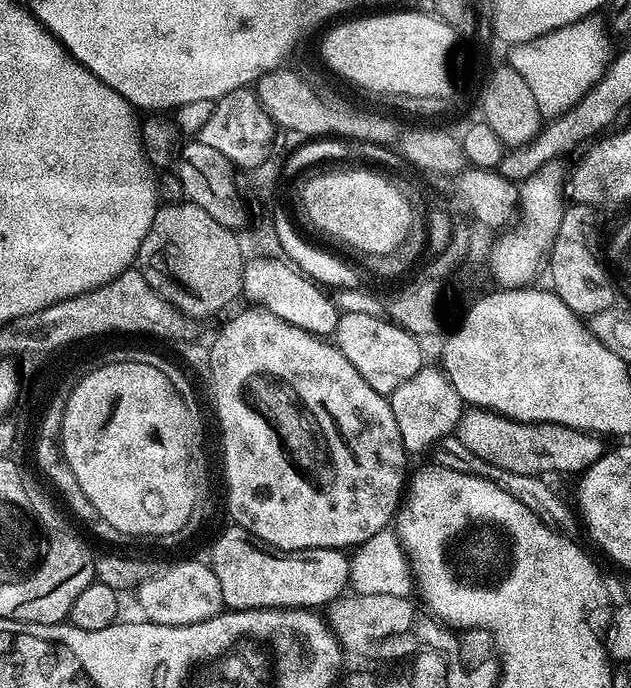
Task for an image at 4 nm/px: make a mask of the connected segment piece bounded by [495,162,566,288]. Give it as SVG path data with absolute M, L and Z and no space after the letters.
M556 162L546 164L519 185L520 201L525 214L523 228L520 228L516 236L507 236L496 250L495 256L496 272L503 279L506 288L531 285L540 263L543 260L545 263L552 251L552 243L558 234L558 226L562 226L562 214L566 207L566 172L559 166Z

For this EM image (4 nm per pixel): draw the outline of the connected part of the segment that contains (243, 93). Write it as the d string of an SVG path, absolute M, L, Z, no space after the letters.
M251 87L230 90L230 94L221 96L214 106L214 114L210 114L206 126L198 133L198 139L218 154L226 154L226 158L233 165L244 170L251 170L259 166L264 160L269 159L272 148L272 139L278 133L277 125L273 117L266 114L266 110L257 99L255 91Z

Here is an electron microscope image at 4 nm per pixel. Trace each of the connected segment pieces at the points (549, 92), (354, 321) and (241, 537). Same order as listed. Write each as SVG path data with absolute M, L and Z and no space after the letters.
M596 18L579 20L525 44L511 45L507 63L526 78L526 86L530 86L534 102L538 102L541 117L555 118L571 110L607 70L608 38L604 34L605 25L601 21L600 24Z
M341 312L340 321L334 333L334 343L342 350L342 354L346 354L346 362L350 362L350 366L354 366L354 370L358 370L358 374L362 374L362 378L366 378L366 382L370 382L370 386L378 390L378 394L386 397L391 397L392 392L398 390L402 382L406 382L406 378L414 378L414 374L418 374L418 370L426 364L424 352L420 349L421 341L411 332L382 316L371 317L369 314Z
M226 529L212 544L210 563L218 587L222 590L224 608L228 610L254 610L255 608L307 608L320 610L345 595L349 587L349 557L338 548L307 548L297 552L282 552L259 540L245 529Z

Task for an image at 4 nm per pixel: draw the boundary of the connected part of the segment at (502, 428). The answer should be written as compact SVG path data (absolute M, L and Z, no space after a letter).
M475 406L461 416L455 435L460 436L459 443L468 448L470 454L478 454L478 458L490 462L490 466L502 466L502 470L510 470L510 474L541 478L547 477L547 472L583 473L606 451L605 441L595 434L578 432L561 424L524 424Z

